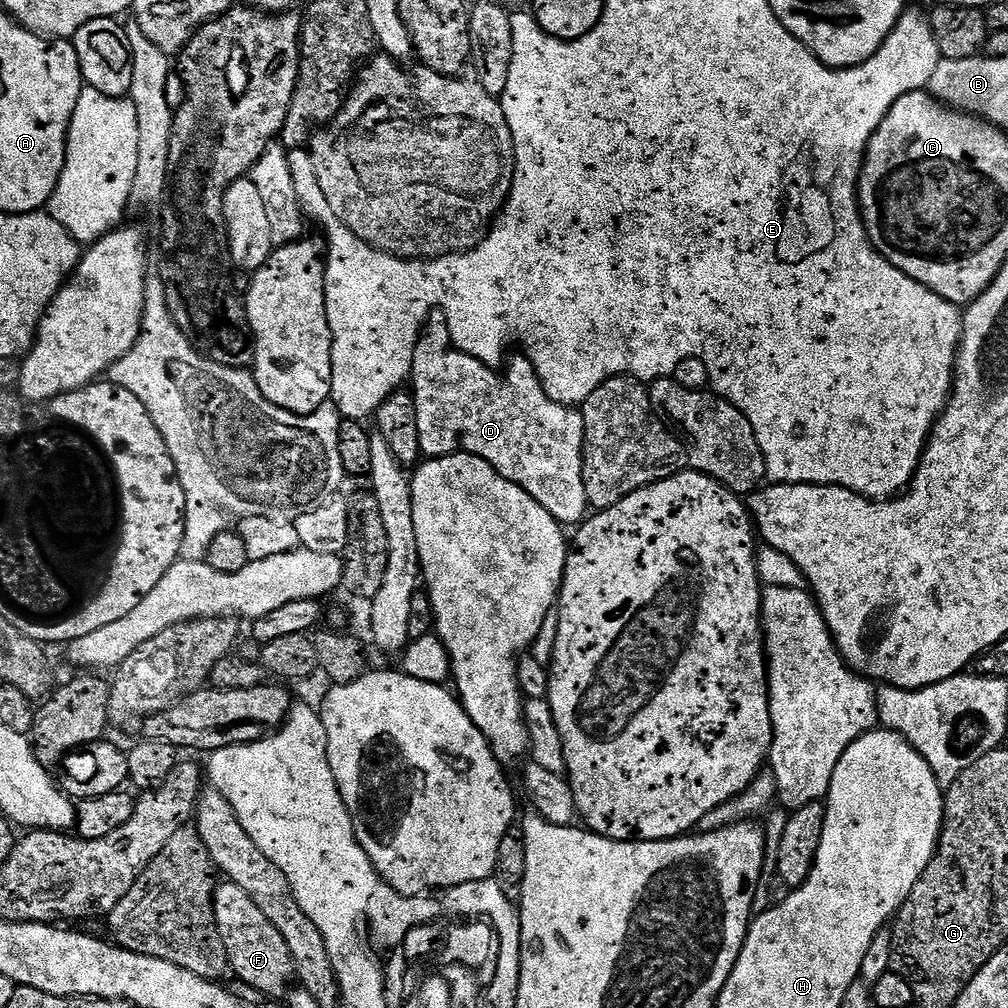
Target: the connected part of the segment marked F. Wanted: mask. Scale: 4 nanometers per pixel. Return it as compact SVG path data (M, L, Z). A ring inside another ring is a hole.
M217 883L212 898L214 918L217 919L218 934L225 942L231 975L246 982L246 986L254 986L254 990L262 994L273 998L283 997L289 991L288 983L293 983L296 967L290 946L286 946L282 934L278 934L274 922L270 922L270 918L258 910L254 898L250 898L250 894L246 894L246 890L237 884Z

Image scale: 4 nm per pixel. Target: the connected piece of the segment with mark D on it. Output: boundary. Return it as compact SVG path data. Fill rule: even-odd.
M425 335L414 350L410 391L417 408L421 453L428 458L449 456L459 451L474 454L490 462L502 478L522 486L522 490L526 490L526 494L538 501L561 525L579 525L590 508L584 485L583 411L550 399L527 356L513 355L503 369L503 380L497 369L489 368L478 358L451 347L449 341L441 336Z

